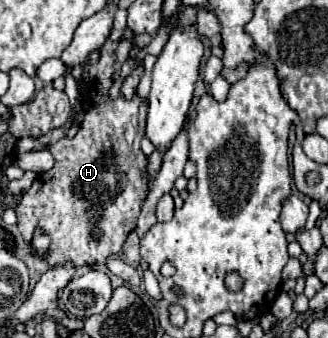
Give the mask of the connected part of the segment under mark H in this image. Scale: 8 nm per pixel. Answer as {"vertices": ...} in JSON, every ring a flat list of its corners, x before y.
{"vertices":[[109,38,99,52,99,60,95,64,83,66,83,74,77,80,77,88,85,102,85,120,73,138,63,138,55,146,51,146,55,166,49,172,43,172,35,178,33,186,23,194,21,204,17,206,17,226,31,250,35,228,41,228,51,238,47,252,41,256,41,260,45,260,51,266,61,264,65,260,73,260,77,266,105,264,109,254,117,252,127,240,129,232,135,228,141,204,145,200,147,156,139,148,139,138,145,132,147,102,139,94,135,94,135,98,131,100,123,96,115,100,109,98,109,88,113,86,113,64,117,46,119,42]]}

